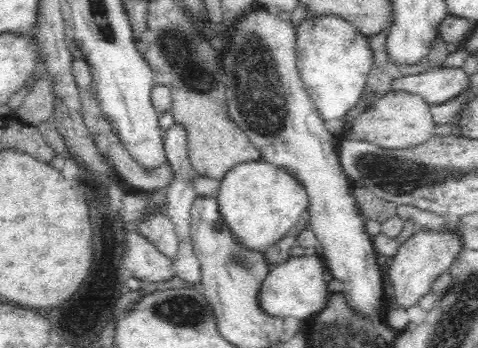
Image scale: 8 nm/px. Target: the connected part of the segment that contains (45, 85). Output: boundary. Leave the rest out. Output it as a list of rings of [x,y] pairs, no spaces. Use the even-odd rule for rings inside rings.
[[[40,74],[32,82],[29,94],[15,111],[15,118],[24,125],[41,127],[44,122],[53,120],[55,97],[53,85],[48,76]]]

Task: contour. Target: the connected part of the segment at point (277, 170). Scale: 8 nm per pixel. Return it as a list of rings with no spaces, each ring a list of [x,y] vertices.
[[[258,160],[235,164],[219,180],[218,209],[235,239],[248,250],[263,252],[290,234],[300,215],[308,211],[306,189],[283,168]]]

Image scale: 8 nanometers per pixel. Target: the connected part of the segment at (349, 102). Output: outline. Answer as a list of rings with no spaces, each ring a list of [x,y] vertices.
[[[334,14],[308,15],[296,29],[297,68],[306,93],[316,103],[323,120],[344,116],[363,96],[373,66],[373,53],[366,37]]]

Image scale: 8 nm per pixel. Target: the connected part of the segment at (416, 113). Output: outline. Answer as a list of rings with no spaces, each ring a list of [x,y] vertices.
[[[388,91],[351,122],[350,137],[365,140],[383,149],[404,149],[424,144],[435,136],[430,105],[420,96],[405,91]]]

